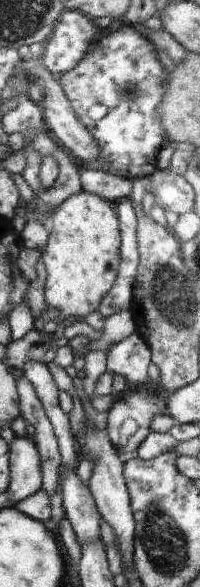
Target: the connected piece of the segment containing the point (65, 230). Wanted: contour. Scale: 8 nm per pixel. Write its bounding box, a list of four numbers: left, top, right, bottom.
[42,191,121,323]

